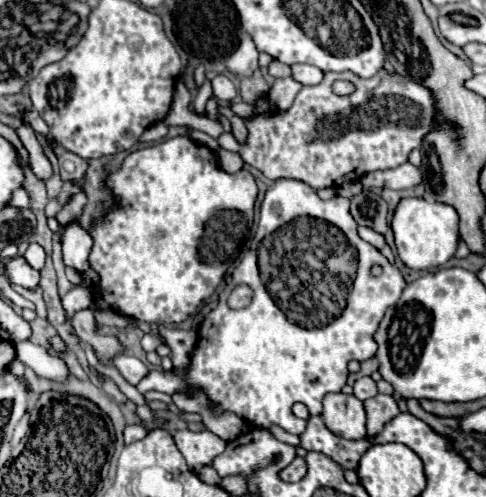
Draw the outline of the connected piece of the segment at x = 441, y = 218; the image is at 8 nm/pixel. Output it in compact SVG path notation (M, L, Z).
M402 198L392 216L392 232L400 260L414 270L436 268L454 256L458 246L458 214L452 206L442 202L428 202L424 198Z

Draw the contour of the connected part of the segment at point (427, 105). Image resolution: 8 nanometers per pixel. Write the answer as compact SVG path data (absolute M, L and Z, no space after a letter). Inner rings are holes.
M386 70L378 72L372 80L364 80L352 72L326 72L324 80L318 86L304 86L294 98L292 108L280 116L254 116L246 120L248 138L246 142L238 142L234 134L220 134L216 138L218 146L242 156L248 166L258 168L266 178L294 178L302 180L314 190L320 188L338 188L344 182L358 180L364 172L396 168L408 160L410 150L420 146L420 140L430 132L434 118L434 100L432 94L412 80L404 80L400 74L390 74ZM336 80L348 80L354 84L354 92L350 96L338 96L332 90Z

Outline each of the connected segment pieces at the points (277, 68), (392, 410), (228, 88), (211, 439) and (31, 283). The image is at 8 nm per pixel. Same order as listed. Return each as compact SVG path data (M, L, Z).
M272 60L272 64L268 66L268 74L274 78L288 78L290 76L290 68L286 64L280 64L278 60Z
M376 394L374 398L368 398L364 406L366 406L366 418L368 418L366 428L370 436L376 436L378 432L382 432L384 424L400 412L396 400L388 394Z
M218 74L218 76L212 78L212 90L214 90L214 96L224 104L232 102L234 96L236 96L236 88L234 88L232 80L224 74Z
M178 430L174 432L174 442L192 472L198 472L202 466L210 464L226 448L226 442L210 430Z
M24 258L12 260L8 264L8 272L6 274L14 284L20 284L24 288L36 288L38 286L38 272L32 270Z

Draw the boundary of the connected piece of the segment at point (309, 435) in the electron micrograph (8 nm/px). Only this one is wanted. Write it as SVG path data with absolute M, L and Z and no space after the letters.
M320 416L308 418L308 428L300 434L304 450L316 450L336 460L344 468L356 470L360 456L368 450L368 440L346 440L332 434Z

